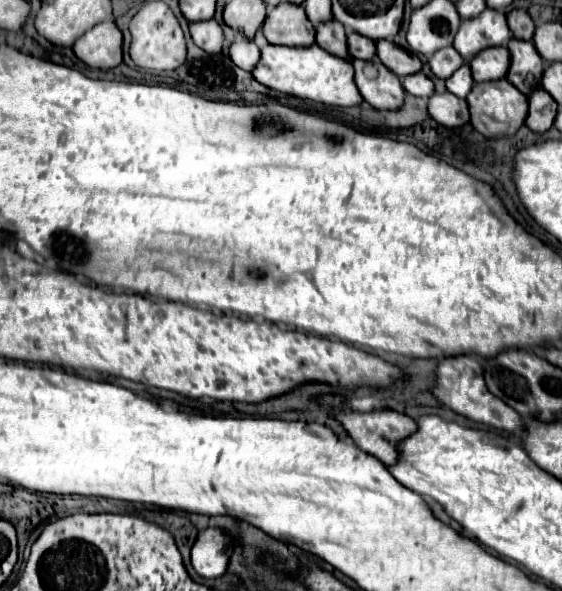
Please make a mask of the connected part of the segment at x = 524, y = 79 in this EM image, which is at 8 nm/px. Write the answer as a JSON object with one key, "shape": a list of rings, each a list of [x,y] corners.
{"shape":[[[510,40],[508,50],[512,54],[512,64],[506,78],[524,94],[532,94],[534,90],[542,88],[540,80],[544,74],[542,56],[536,52],[532,42],[524,40]]]}

